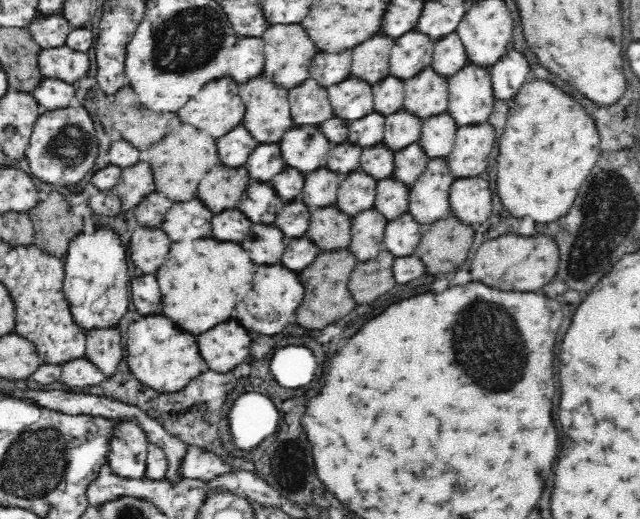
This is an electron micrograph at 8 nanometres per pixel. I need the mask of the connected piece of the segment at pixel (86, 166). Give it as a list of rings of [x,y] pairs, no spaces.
[[[69,107],[43,111],[36,120],[26,150],[31,174],[45,184],[70,187],[83,180],[95,166],[99,154],[96,130],[89,113],[83,108]]]

